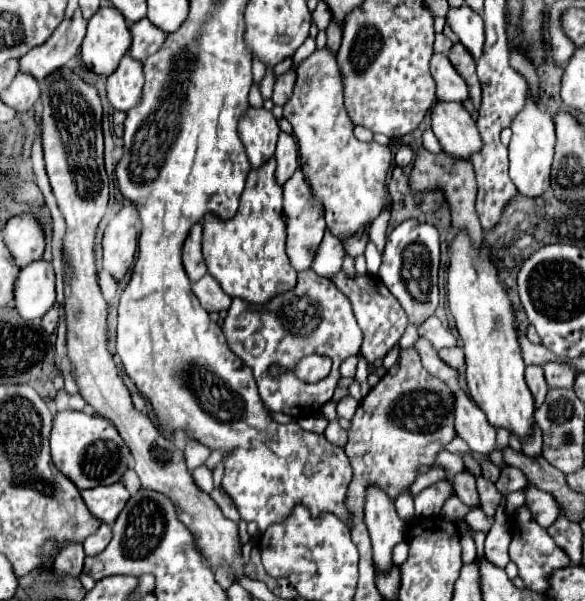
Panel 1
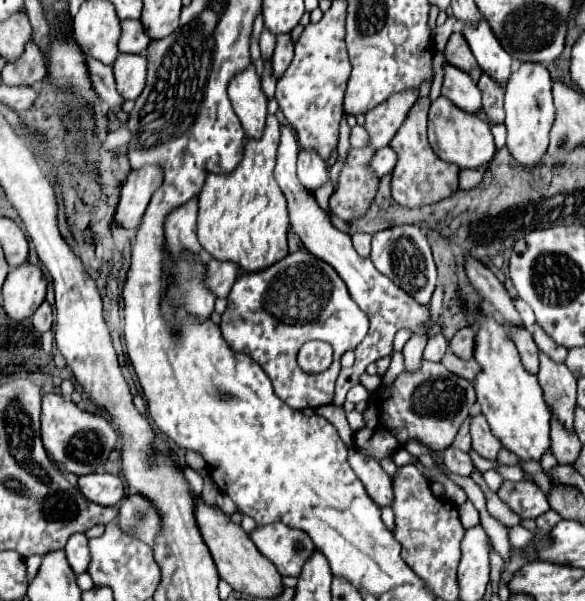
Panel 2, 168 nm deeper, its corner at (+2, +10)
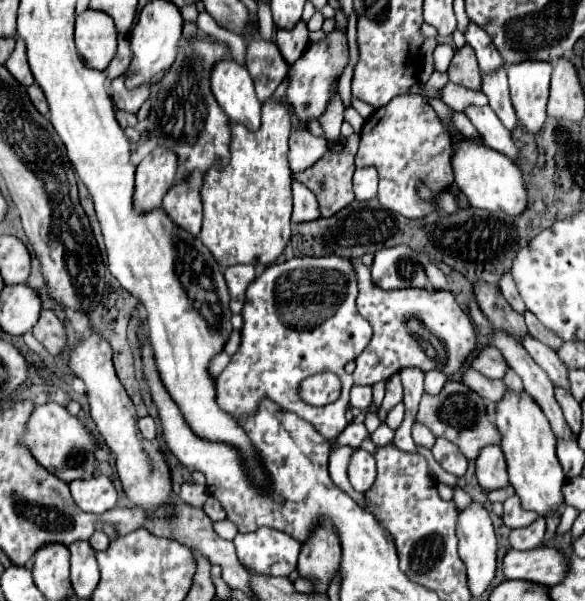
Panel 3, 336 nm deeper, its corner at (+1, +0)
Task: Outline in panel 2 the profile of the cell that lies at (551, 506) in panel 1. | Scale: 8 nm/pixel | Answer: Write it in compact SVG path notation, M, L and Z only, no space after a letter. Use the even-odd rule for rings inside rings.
M504 481L498 491L498 497L520 517L520 519L534 519L540 513L550 509L546 495L540 487L532 481Z

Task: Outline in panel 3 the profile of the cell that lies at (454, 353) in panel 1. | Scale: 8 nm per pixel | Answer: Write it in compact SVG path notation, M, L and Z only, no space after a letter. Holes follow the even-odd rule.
M485 345L477 351L477 355L471 361L471 367L479 373L483 373L489 379L503 379L507 363L501 355L501 351L493 345Z

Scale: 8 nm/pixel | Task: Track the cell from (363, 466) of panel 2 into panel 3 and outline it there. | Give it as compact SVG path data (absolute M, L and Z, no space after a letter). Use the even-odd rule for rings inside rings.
M357 449L351 457L349 463L349 481L351 487L359 493L369 491L369 487L373 487L377 479L377 467L375 467L375 457L369 455L363 449Z

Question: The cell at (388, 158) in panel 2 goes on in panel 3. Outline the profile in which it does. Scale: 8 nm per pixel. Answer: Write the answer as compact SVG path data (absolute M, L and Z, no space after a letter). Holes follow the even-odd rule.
M361 167L353 175L353 189L357 201L367 201L377 195L377 169L375 167Z

